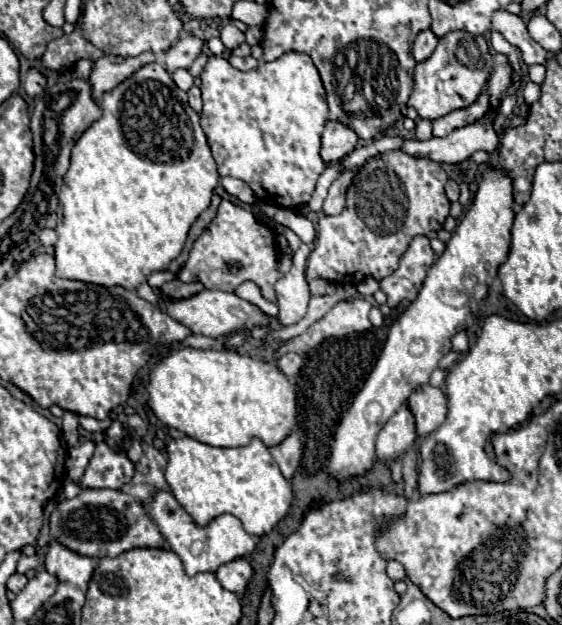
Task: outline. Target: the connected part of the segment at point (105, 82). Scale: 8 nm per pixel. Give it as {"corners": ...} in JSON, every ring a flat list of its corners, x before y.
{"corners":[[144,52,136,58,112,58,112,56,102,56,94,60,94,68,88,76,88,82,92,86,92,98,100,100,104,92,116,88,120,82,124,82,128,76,132,76,138,68,144,64,154,62,152,52]]}

